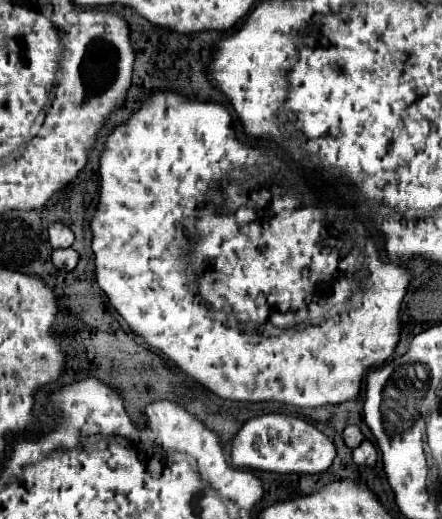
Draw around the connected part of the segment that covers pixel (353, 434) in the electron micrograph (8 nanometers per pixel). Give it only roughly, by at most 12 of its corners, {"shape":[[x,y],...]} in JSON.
{"shape":[[347,425],[343,431],[345,445],[355,449],[363,441],[357,425]]}

